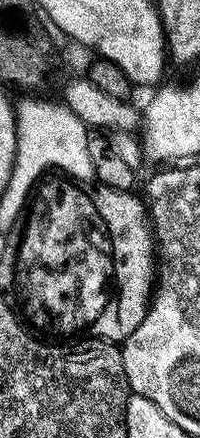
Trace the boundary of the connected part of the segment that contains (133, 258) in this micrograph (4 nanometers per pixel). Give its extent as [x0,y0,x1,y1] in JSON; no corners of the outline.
[86,181,157,341]

